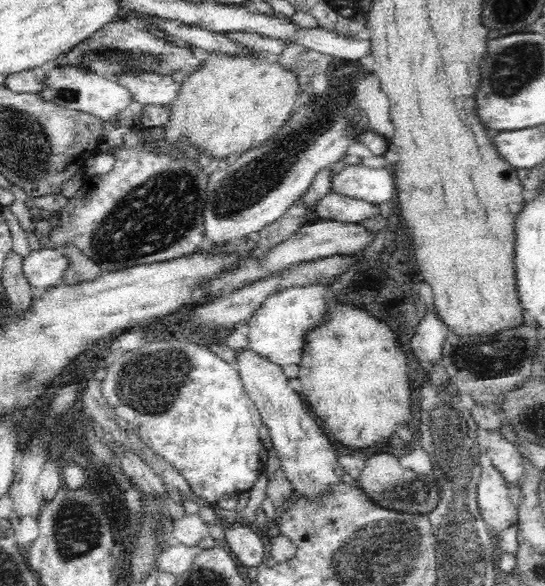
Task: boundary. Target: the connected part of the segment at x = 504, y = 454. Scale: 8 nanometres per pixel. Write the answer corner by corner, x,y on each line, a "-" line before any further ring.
487,429
487,452
490,455
493,464
505,475
506,481
512,483
520,483
523,477
522,456
519,447
515,441
505,439
501,429

